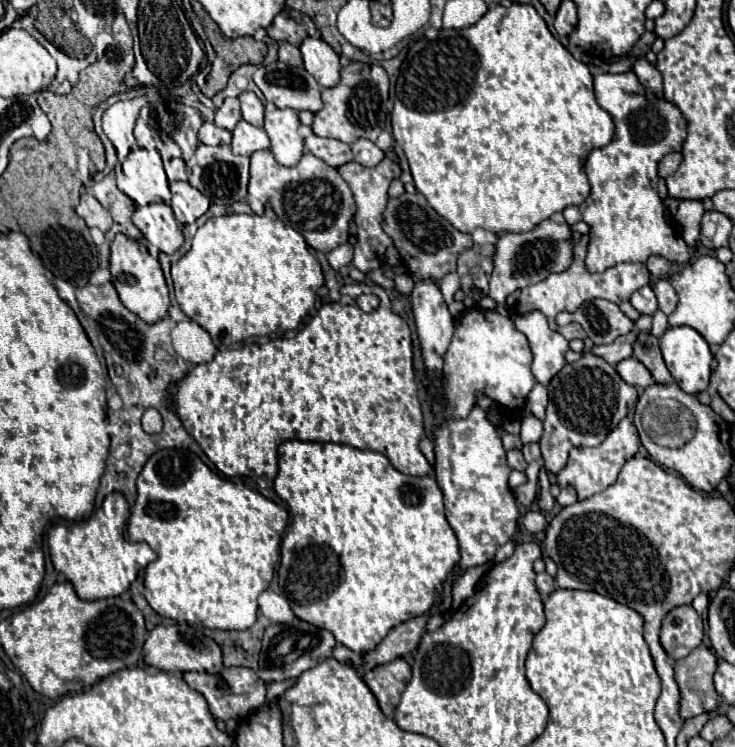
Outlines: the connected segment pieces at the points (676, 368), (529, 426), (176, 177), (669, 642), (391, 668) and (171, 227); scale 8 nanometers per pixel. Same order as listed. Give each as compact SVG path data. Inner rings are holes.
M691 326L667 328L661 336L661 350L671 376L687 394L707 390L713 354L705 338Z
M531 414L531 416L525 416L523 418L523 424L521 424L521 442L523 444L531 444L531 442L537 442L543 434L543 424Z
M173 158L166 161L164 169L169 182L188 181L189 179L190 170L181 158Z
M687 604L673 608L663 618L659 640L667 656L675 660L685 658L703 640L701 616L693 610L693 606L687 606Z
M395 658L387 664L375 666L373 670L363 674L365 684L371 688L379 706L387 718L395 716L395 708L405 686L411 680L411 666L403 658Z
M135 203L133 224L153 246L157 246L165 254L177 252L183 244L181 228L173 216L173 210L167 204L138 206Z

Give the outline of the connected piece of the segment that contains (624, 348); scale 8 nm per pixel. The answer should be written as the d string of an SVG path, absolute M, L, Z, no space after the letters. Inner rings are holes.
M629 332L627 336L619 336L619 340L611 342L611 344L599 344L591 348L591 354L607 360L611 366L617 366L621 360L631 358L633 354L633 342L637 340L637 332Z

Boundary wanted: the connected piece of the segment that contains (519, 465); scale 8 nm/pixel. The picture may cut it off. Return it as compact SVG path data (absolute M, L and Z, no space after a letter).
M517 448L507 452L507 462L509 462L511 469L515 470L525 470L525 466L527 466L527 462L523 460L523 456L521 456L520 450Z

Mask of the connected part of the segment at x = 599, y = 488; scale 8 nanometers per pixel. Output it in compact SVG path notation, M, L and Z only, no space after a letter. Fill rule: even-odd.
M623 418L619 426L607 436L607 440L595 448L573 448L569 454L567 466L557 474L557 484L563 488L567 484L573 484L577 488L579 500L585 500L597 492L603 492L607 486L615 484L619 470L623 464L633 458L639 450L639 436L629 418Z

